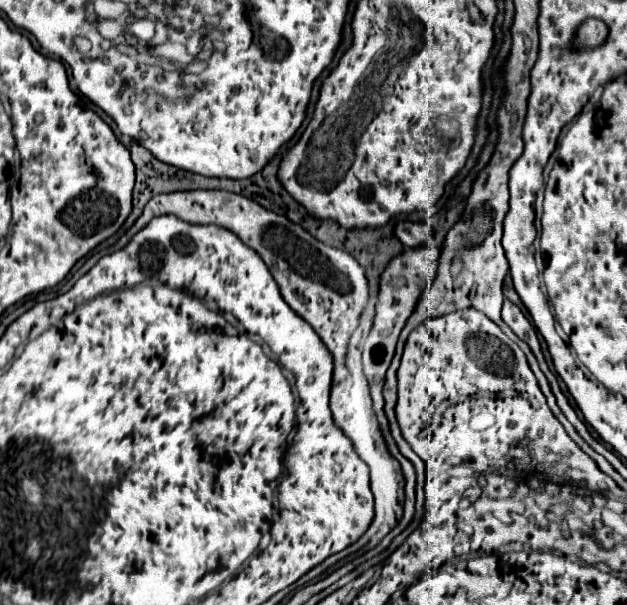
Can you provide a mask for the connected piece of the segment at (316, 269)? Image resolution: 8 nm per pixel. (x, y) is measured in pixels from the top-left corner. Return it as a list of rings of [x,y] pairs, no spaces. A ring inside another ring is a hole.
[[[188,190],[154,196],[146,204],[142,216],[118,242],[118,248],[126,246],[126,242],[140,228],[144,228],[152,218],[160,214],[174,214],[176,218],[188,224],[222,226],[236,234],[248,248],[252,248],[264,260],[286,304],[314,328],[314,332],[320,336],[320,340],[334,358],[330,408],[336,408],[336,416],[340,416],[340,408],[344,408],[344,392],[348,392],[348,384],[352,384],[352,378],[344,366],[346,344],[350,334],[356,330],[358,318],[368,300],[368,282],[364,276],[364,268],[360,268],[360,264],[348,252],[312,238],[302,226],[294,224],[286,216],[266,210],[264,206],[246,196],[224,190]]]

